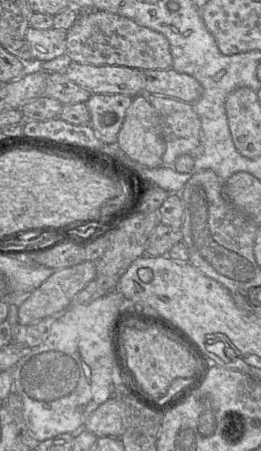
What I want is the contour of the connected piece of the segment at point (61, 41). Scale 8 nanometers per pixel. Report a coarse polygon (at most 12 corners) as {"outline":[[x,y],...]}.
{"outline":[[54,27],[26,32],[32,58],[64,55],[67,31]]}

